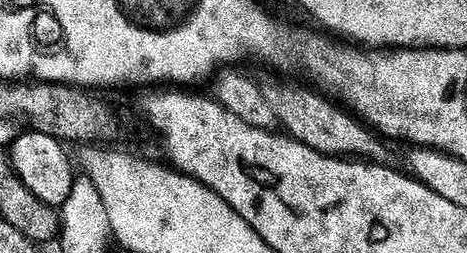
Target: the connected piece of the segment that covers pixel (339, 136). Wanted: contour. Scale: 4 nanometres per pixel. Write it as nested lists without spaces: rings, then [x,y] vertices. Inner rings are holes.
[[[277,81],[265,83],[262,88],[265,99],[273,108],[280,126],[292,140],[299,141],[302,145],[307,145],[311,150],[317,150],[326,157],[352,157],[386,166],[394,162],[392,153],[382,145],[384,142],[374,132],[371,132],[352,114],[340,109],[338,104],[335,106],[323,99],[322,94],[318,92],[315,94]]]

